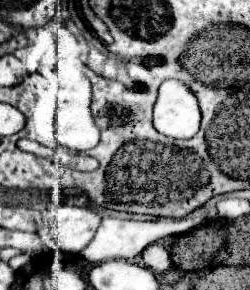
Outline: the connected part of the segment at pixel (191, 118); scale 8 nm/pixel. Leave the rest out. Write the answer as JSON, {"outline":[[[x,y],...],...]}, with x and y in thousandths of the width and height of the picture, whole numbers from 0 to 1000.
{"outline":[[[664,276],[616,366],[616,441],[680,476],[768,476],[800,441],[800,366],[752,290]]]}

